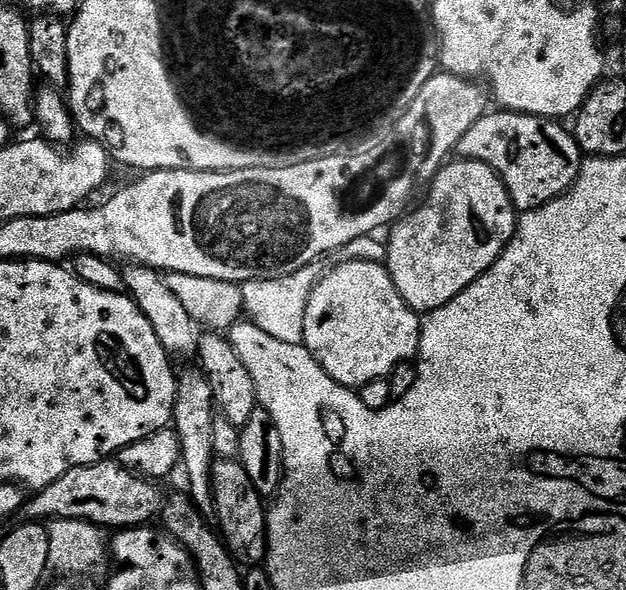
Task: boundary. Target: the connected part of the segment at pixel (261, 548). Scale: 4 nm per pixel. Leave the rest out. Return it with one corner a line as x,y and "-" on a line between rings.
217,459
212,466
212,489
216,506
215,521
224,547
244,566
260,566
268,555
268,514
265,497
260,496
250,482
239,459

